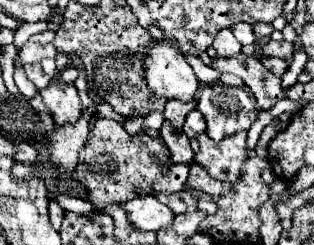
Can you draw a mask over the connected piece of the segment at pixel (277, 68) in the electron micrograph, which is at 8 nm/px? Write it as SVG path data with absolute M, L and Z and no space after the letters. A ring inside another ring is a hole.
M274 57L262 59L262 63L264 63L264 67L266 67L268 71L272 71L276 77L282 77L282 75L286 73L286 69L290 67L286 61L282 61L282 59L274 59Z

